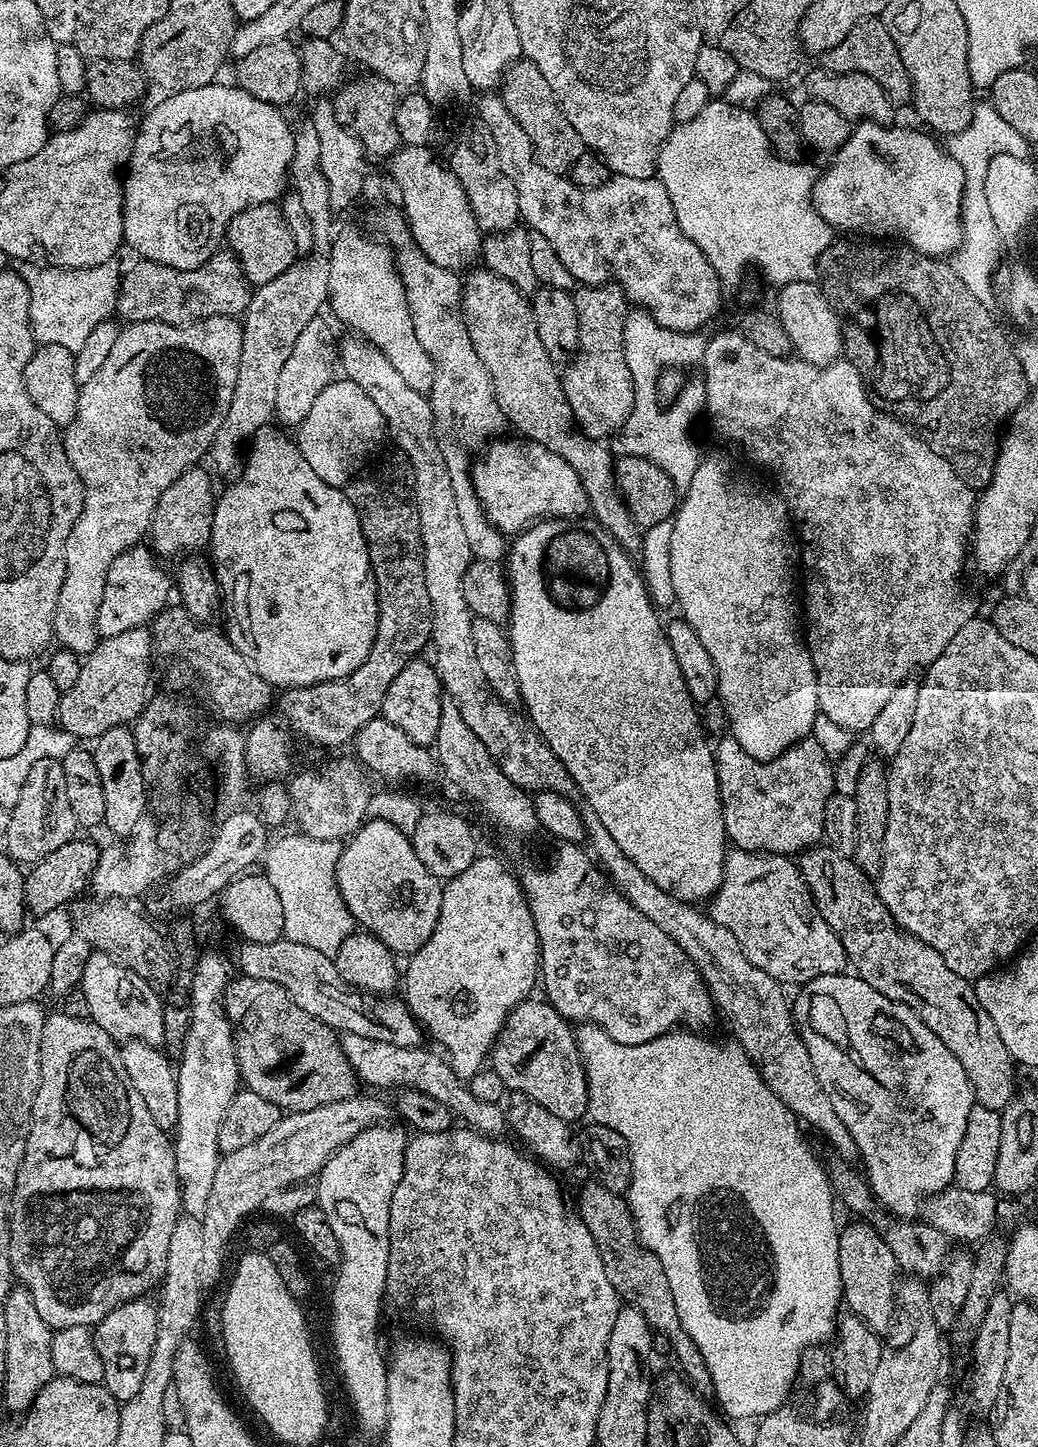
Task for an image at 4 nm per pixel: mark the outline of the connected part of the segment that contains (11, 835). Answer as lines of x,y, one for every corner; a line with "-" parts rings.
43,760
30,766
26,786
18,794
18,802
10,810
10,826
6,837
6,851
17,865
31,866
54,854
58,846
66,846
77,835
78,825
66,799
66,774
62,774
59,760

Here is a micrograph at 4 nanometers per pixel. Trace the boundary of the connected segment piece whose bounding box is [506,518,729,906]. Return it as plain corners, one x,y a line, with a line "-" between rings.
592,518
541,520
525,528
513,540
516,541
513,544
511,541
506,552
506,577
511,589
511,612
506,621
506,633
512,651
517,686
520,687
522,707
528,711
528,716
536,727
533,728
535,735
560,759
570,778
577,784
579,795
588,799
588,804
592,807
591,815
600,820
626,858
634,862
634,866
638,866
646,878
652,879
666,894
684,904
696,906
700,904
699,900
711,901
722,882
726,855
724,844
729,843
722,822
722,802
718,790
714,748
710,740
708,744
704,724
696,713
699,712
698,706
686,690
682,670
678,670
678,662
674,662
674,650
670,650
668,634
662,620
660,624
661,613
648,596
648,586
641,569
632,565
633,557

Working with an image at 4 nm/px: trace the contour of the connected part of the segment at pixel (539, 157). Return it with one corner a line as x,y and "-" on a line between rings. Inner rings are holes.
521,58
505,72
498,92
506,110
510,110
510,114
514,114
514,119
518,121
518,126
526,130
536,161
546,166
546,170
559,176
571,173
573,166
582,158
586,149
578,130
574,130
566,114
562,114
554,90
550,90
550,82
542,78
542,70
538,70
538,66

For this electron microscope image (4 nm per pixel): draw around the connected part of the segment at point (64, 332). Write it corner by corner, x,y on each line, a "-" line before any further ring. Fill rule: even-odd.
116,262
93,268
57,268
43,266
26,272
30,290
30,322
37,345
66,346
75,354
82,350
87,336
98,322
109,319
117,311
122,268

